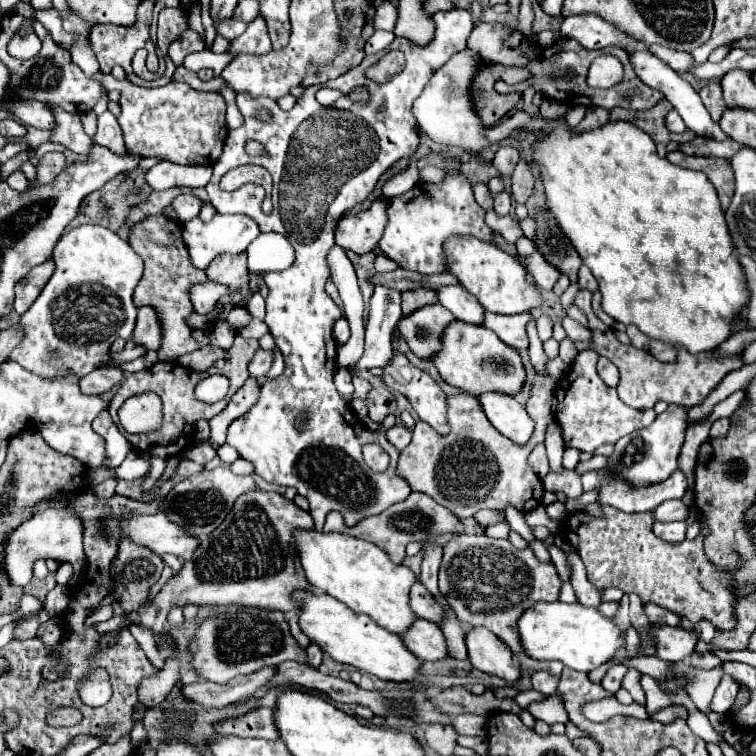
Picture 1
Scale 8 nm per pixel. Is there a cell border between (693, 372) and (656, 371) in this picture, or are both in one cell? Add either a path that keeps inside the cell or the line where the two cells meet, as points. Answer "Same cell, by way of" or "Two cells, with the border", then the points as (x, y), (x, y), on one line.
Same cell, by way of (674, 378)

